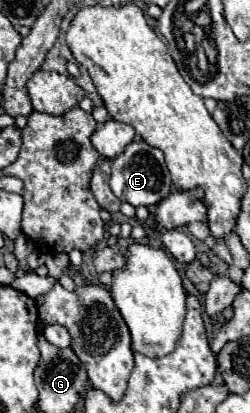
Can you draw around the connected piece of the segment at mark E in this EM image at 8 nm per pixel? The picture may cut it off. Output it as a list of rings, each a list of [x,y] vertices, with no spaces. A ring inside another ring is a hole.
[[[133,141],[125,147],[125,151],[121,155],[117,155],[113,161],[113,169],[111,169],[111,181],[109,187],[115,193],[115,197],[119,197],[125,203],[131,203],[133,207],[151,207],[157,205],[159,201],[163,201],[169,193],[171,193],[171,175],[169,169],[165,165],[163,153],[151,145],[147,145],[145,141]]]

